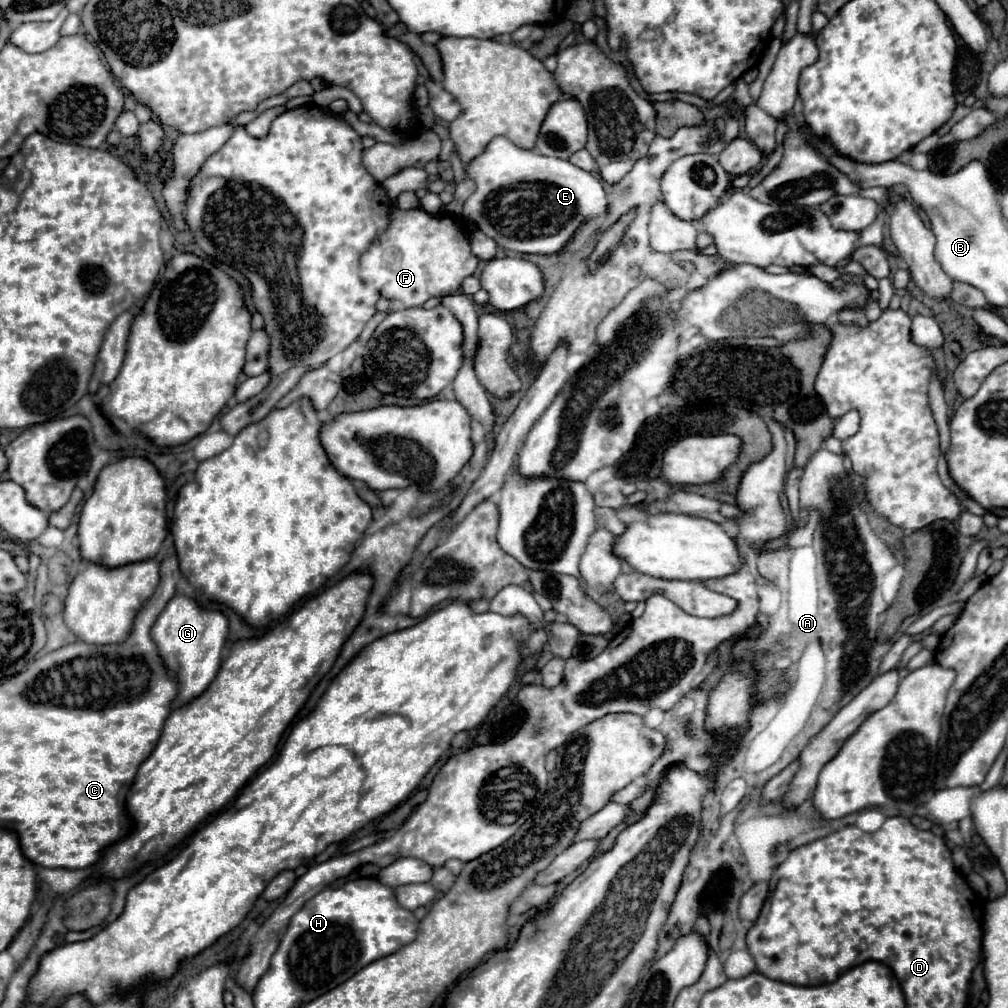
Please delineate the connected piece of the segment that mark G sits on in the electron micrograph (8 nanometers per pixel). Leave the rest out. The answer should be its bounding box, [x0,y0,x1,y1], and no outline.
[151,594,227,704]

